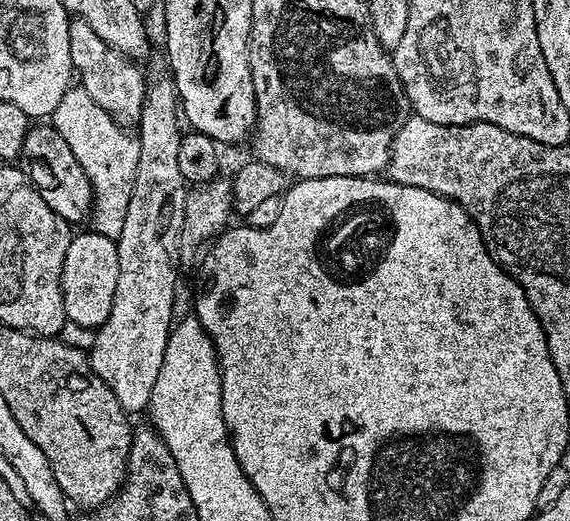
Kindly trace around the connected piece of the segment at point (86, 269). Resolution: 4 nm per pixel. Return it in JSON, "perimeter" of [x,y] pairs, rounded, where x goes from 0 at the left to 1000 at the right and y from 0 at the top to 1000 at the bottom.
{"perimeter":[[[161,443],[137,445],[118,474],[118,489],[111,497],[111,528],[107,530],[107,564],[116,610],[139,628],[168,633],[195,605],[195,582],[202,582],[202,551],[209,543],[209,482],[204,461],[188,451],[174,451]]]}

